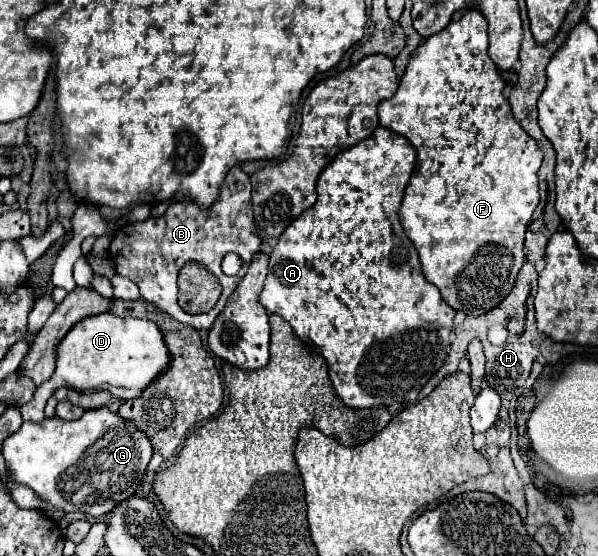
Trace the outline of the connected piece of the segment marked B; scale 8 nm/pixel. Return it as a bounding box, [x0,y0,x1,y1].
[109,166,261,330]

